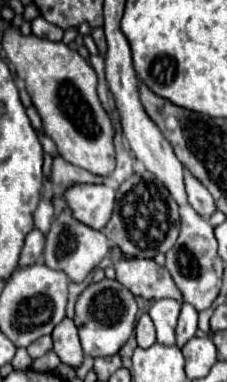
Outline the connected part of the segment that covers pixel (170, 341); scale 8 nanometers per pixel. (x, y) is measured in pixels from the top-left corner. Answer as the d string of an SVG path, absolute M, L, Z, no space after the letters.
M163 298L163 300L153 302L149 316L155 324L159 344L175 346L175 324L177 324L179 310L181 310L181 304L171 298Z

